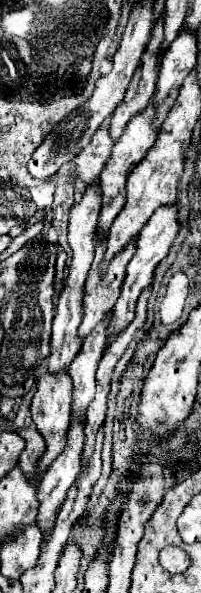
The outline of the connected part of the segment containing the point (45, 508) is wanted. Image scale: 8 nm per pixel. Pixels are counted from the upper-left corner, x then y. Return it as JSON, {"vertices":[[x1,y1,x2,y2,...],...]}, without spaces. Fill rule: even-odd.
{"vertices":[[76,420,68,428,64,452,52,462,52,466,48,468,48,472,36,486,36,494,38,494,38,502,40,502,36,526,42,532,42,540,48,538,48,534,54,526,56,514,66,498,66,492,78,476,82,446,84,446,84,422]]}

